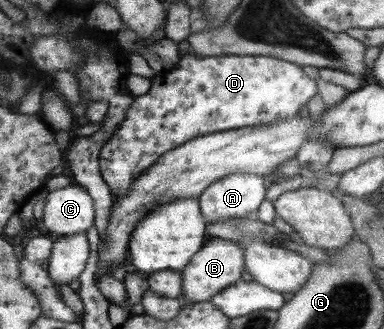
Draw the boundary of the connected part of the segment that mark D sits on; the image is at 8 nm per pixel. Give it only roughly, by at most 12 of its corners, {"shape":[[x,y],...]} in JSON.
{"shape":[[180,55],[105,143],[120,199],[162,155],[296,118],[290,60]]}

